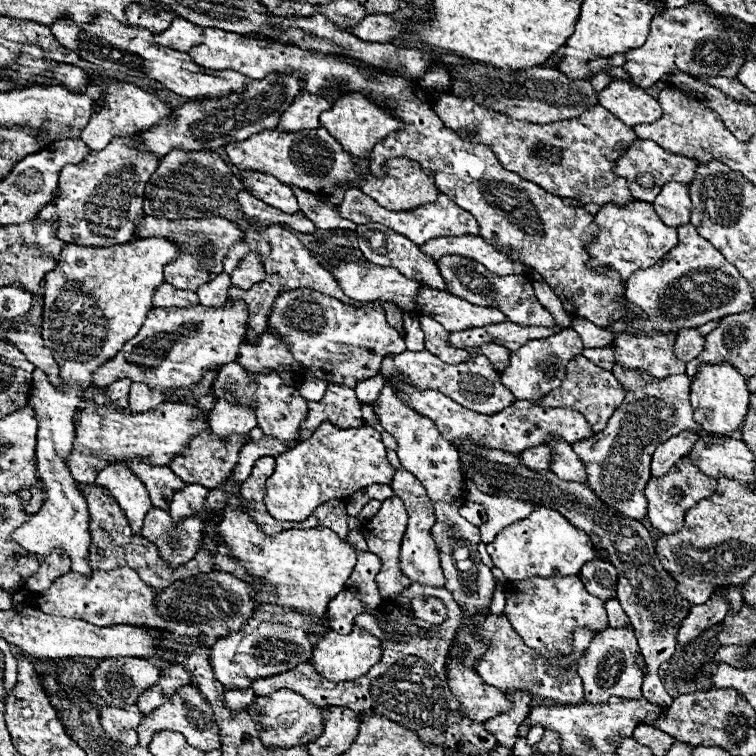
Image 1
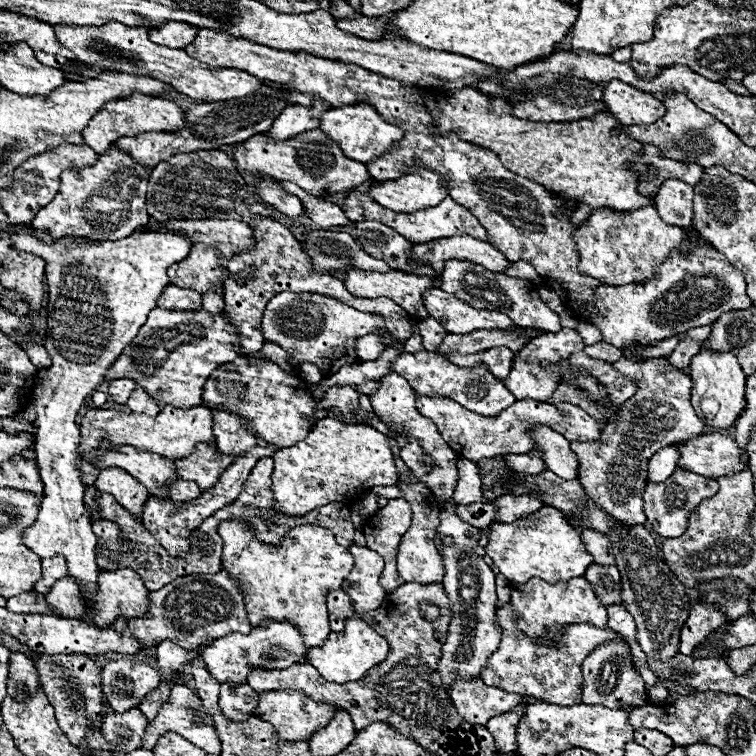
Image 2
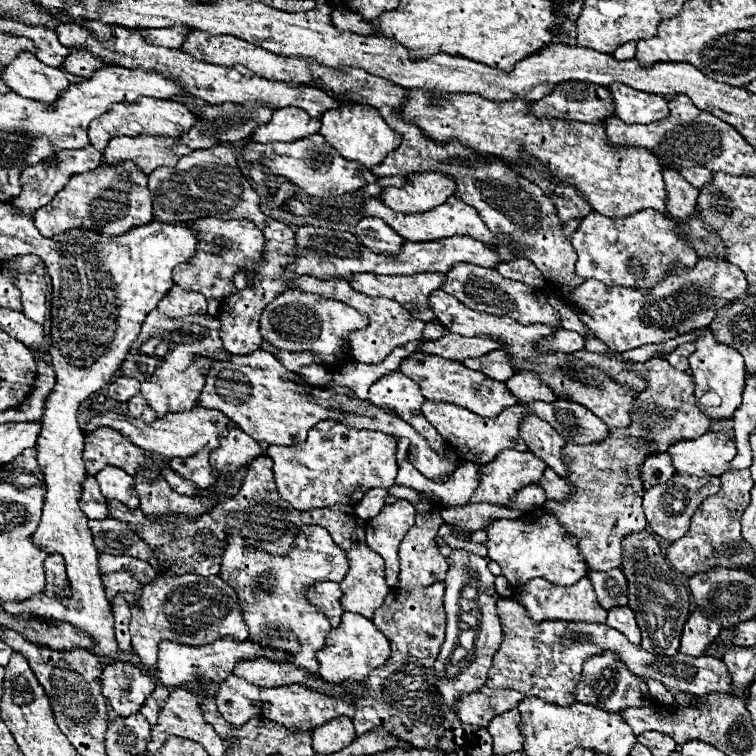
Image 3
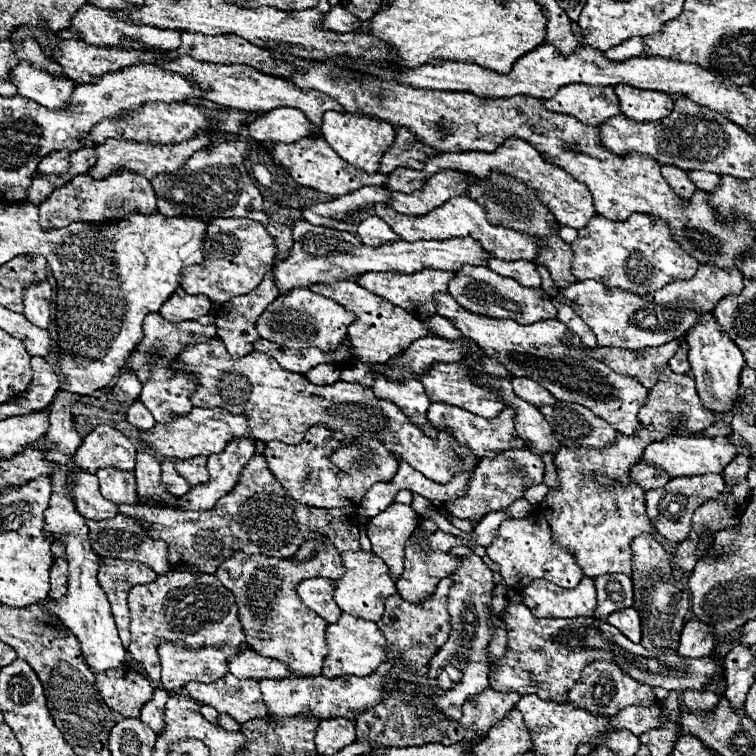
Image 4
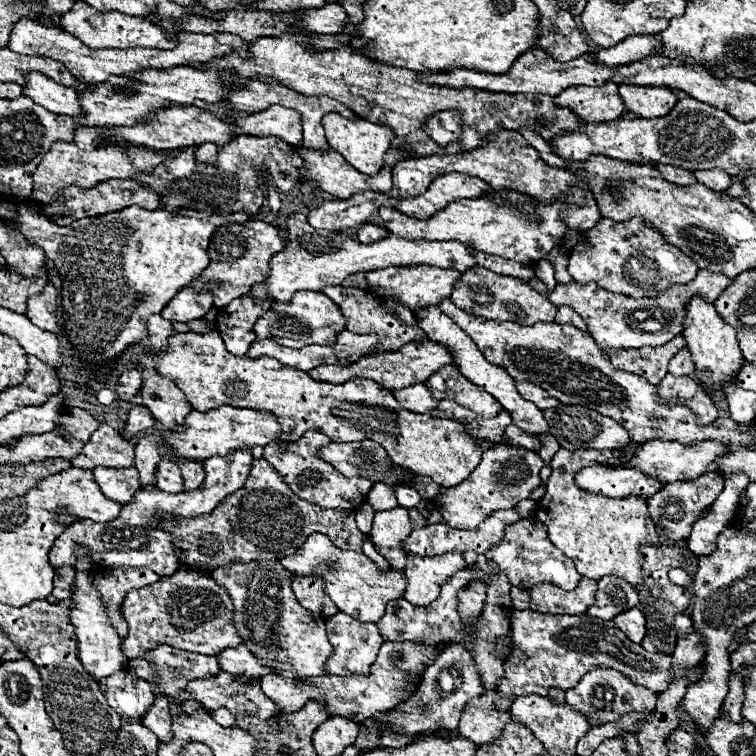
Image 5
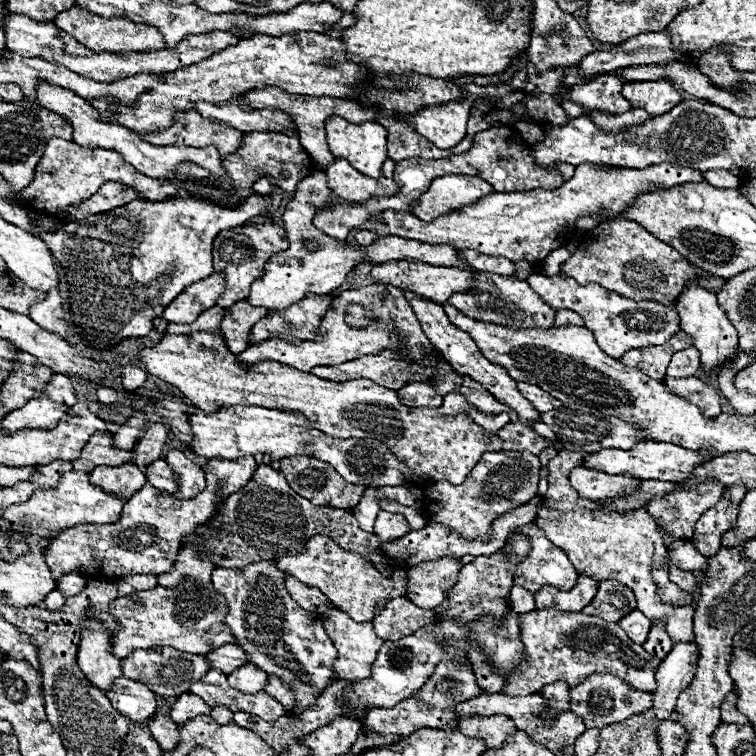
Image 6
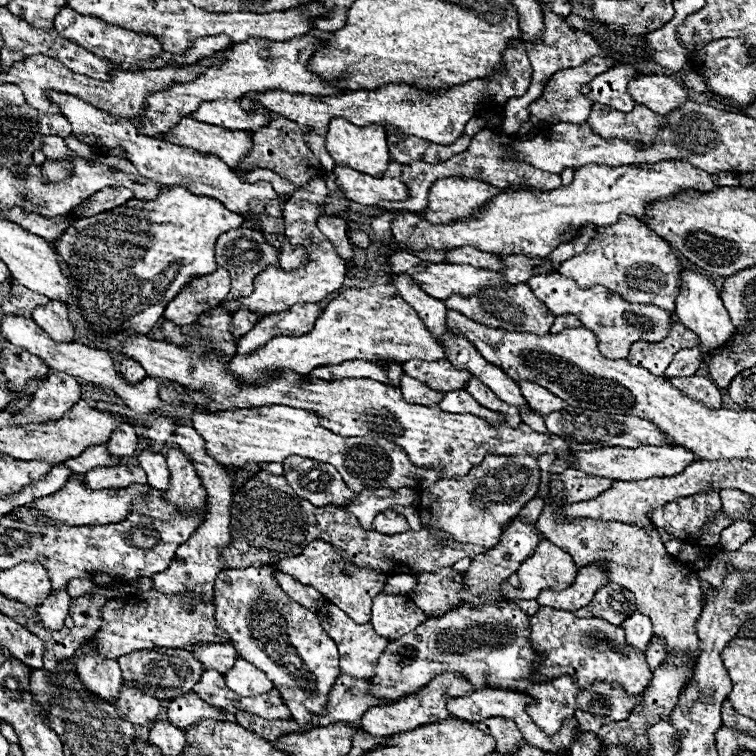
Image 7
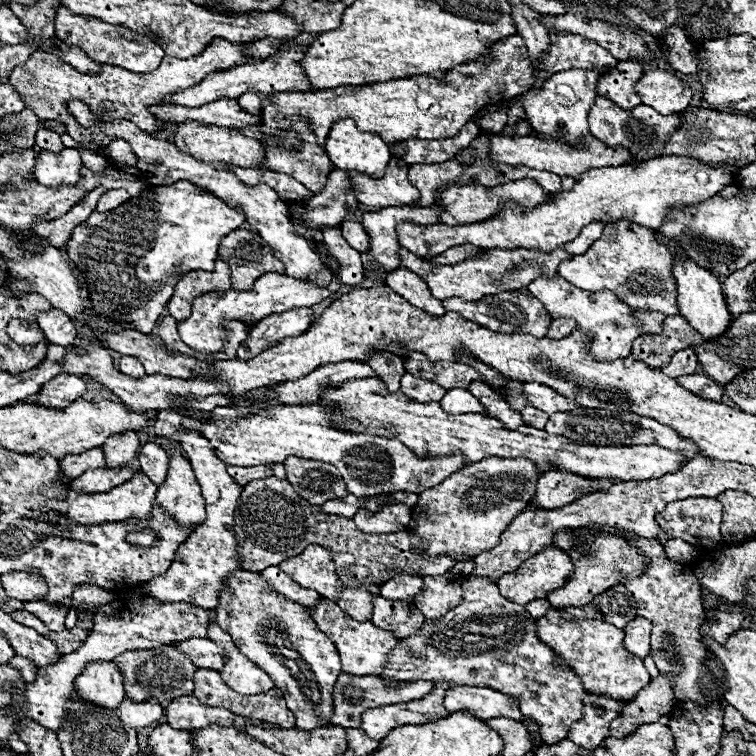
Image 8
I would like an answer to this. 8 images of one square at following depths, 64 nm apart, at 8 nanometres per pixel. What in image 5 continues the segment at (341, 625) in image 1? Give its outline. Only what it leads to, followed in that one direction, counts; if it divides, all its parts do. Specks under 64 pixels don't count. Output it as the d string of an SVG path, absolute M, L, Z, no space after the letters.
M294 578L292 592L294 592L296 600L302 604L302 608L306 608L310 612L316 612L316 614L324 612L324 618L338 612L336 604L326 596L322 584L314 578Z

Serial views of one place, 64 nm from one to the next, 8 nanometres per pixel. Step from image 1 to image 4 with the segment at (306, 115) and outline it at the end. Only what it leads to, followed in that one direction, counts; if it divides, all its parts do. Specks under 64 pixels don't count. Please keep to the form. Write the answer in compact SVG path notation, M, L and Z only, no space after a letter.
M274 108L264 116L258 116L248 124L252 140L276 140L276 142L298 142L310 132L312 124L296 108Z

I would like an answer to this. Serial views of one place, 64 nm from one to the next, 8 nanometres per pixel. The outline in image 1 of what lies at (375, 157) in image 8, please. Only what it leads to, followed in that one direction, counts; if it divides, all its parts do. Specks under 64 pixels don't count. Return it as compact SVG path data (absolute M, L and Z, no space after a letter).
M352 92L348 96L340 98L338 102L332 104L330 110L322 112L320 120L322 120L322 128L326 128L330 132L330 136L334 136L342 144L342 148L356 158L366 158L378 142L382 142L388 134L392 134L400 128L400 120L390 116L390 112L382 110L372 100L368 100L368 96L364 92Z

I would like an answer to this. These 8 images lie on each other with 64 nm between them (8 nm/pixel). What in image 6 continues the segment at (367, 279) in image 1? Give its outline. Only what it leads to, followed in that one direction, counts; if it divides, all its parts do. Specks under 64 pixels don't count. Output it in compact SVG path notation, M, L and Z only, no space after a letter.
M394 260L394 262L386 262L380 266L374 266L370 276L376 282L382 284L392 284L396 288L402 290L412 290L422 298L428 298L432 302L444 304L454 292L468 292L472 282L474 282L474 270L472 268L434 268L432 264L418 264L418 262L408 262L408 260Z

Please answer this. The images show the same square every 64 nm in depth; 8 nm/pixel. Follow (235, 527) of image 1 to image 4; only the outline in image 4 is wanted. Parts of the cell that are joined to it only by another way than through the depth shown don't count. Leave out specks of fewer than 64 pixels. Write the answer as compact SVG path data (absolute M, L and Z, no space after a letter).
M326 542L310 560L294 564L286 558L266 558L266 556L244 556L242 552L232 554L218 570L216 578L230 588L238 604L238 618L246 634L246 644L260 656L270 656L288 664L294 676L320 676L324 658L328 654L326 644L326 626L328 622L316 612L308 610L298 594L296 586L304 578L342 578L344 568L340 552Z

